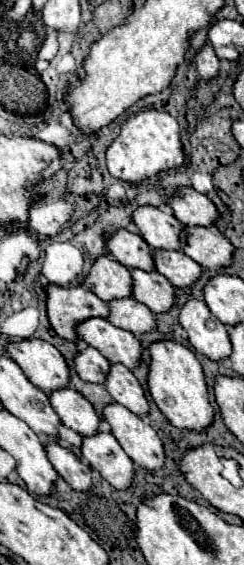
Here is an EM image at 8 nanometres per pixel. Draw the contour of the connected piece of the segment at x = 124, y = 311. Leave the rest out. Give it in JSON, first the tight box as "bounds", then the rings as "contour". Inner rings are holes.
{"bounds":[107,297,157,335],"contour":[[[133,297],[115,299],[115,301],[109,303],[109,307],[111,307],[111,315],[107,319],[115,327],[131,331],[133,335],[149,333],[149,331],[153,331],[157,327],[153,311],[149,307],[145,307],[143,303],[135,301]]]}

